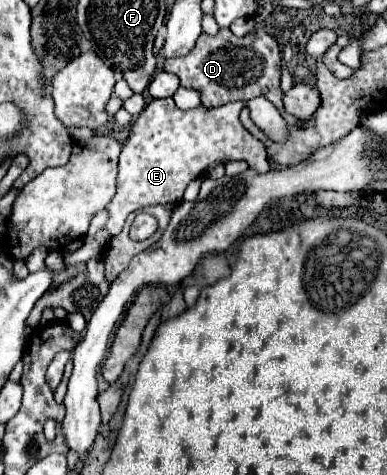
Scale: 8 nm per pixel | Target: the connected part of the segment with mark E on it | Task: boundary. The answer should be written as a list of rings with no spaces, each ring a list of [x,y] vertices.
[[[172,97],[154,99],[146,105],[134,121],[130,137],[120,153],[118,191],[106,207],[110,213],[106,223],[110,235],[118,235],[126,223],[126,217],[146,205],[180,201],[188,183],[200,177],[210,163],[242,159],[252,169],[266,173],[270,169],[266,145],[252,137],[252,133],[238,119],[244,105],[244,101],[234,101],[214,109],[198,107],[182,111],[176,107]]]

